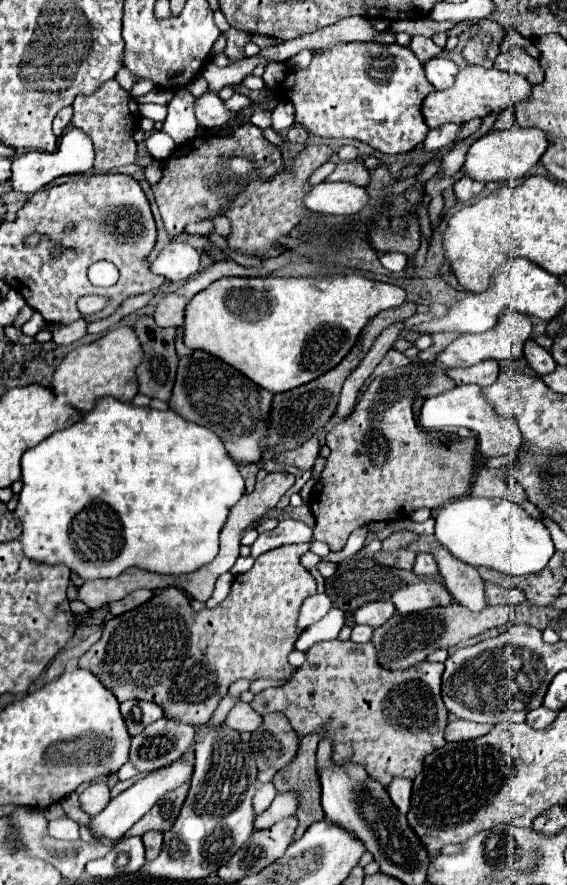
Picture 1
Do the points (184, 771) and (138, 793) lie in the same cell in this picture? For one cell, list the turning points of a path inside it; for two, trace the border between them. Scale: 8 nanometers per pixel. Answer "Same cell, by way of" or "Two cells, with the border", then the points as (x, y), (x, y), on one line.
Same cell, by way of (161, 784)

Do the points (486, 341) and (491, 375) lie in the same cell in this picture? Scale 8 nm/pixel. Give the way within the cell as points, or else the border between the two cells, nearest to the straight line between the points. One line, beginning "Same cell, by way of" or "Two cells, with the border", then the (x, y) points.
Two cells, with the border (448, 369), (472, 366), (473, 364), (478, 364), (483, 360), (493, 359), (499, 361)

